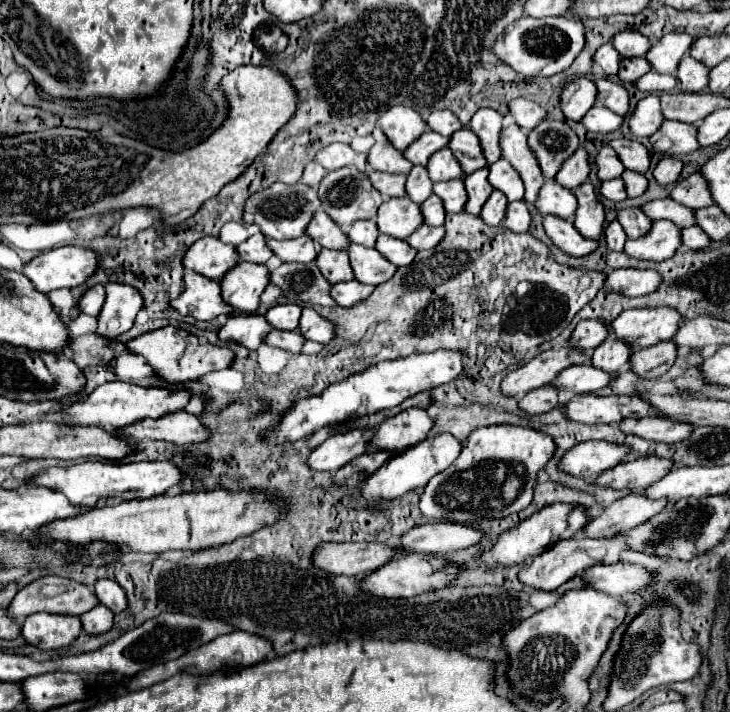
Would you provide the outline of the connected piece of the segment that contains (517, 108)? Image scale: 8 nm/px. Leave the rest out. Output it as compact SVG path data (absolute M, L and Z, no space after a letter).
M515 99L509 103L509 113L523 131L533 131L547 117L547 109L531 99Z

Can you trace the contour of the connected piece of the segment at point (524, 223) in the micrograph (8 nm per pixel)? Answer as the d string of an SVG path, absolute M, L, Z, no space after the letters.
M513 201L509 203L507 215L505 215L505 227L515 233L525 233L531 225L531 213L527 209L525 201Z

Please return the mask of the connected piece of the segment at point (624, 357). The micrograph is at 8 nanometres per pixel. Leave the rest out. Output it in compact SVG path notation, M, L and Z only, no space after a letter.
M607 337L595 351L591 363L607 373L615 373L621 365L629 361L633 353L633 347L627 341L621 341L617 337Z

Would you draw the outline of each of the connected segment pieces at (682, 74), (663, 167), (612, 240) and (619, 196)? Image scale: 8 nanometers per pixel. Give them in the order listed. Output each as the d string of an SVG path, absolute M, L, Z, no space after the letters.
M685 55L679 63L677 79L681 91L705 91L709 83L709 67L701 65L701 61L693 59L691 55Z
M663 157L659 161L659 165L655 167L653 171L653 177L661 183L661 185L669 185L669 183L675 183L681 175L681 169L683 169L683 163L675 157Z
M611 221L609 227L605 229L605 241L607 241L607 247L613 249L613 251L623 251L623 245L627 241L627 235L621 227L619 221Z
M611 179L611 181L603 181L601 185L601 195L611 199L611 201L625 201L627 193L625 193L625 183L621 179Z

